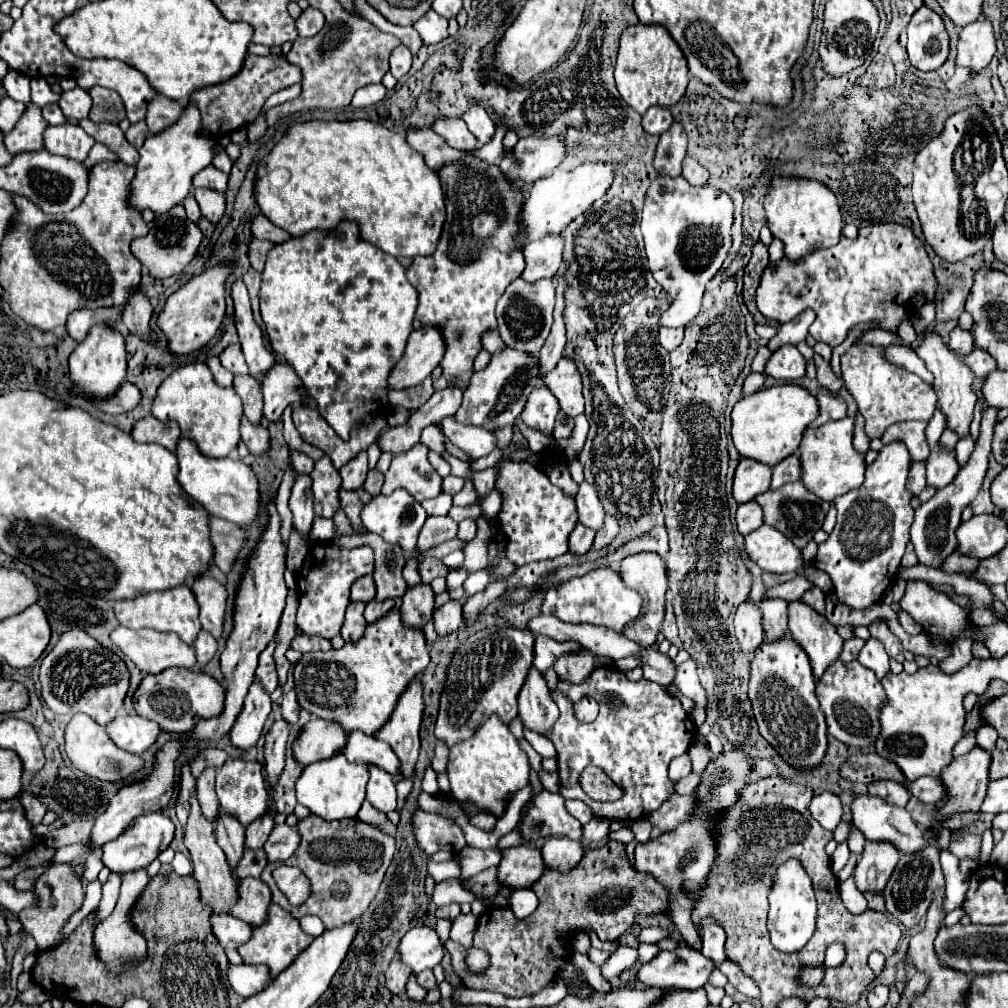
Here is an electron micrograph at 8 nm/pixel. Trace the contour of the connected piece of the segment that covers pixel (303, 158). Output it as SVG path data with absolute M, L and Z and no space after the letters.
M311 120L287 128L283 138L257 164L255 202L261 214L291 236L303 236L309 230L331 230L341 220L357 220L363 238L395 258L431 256L445 222L439 176L429 170L421 154L401 134L371 120Z

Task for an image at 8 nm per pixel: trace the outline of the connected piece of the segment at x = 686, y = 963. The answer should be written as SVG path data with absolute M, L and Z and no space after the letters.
M679 946L673 952L663 950L657 958L647 962L637 978L651 988L697 990L707 984L713 970L713 962L701 952L695 952L689 946Z

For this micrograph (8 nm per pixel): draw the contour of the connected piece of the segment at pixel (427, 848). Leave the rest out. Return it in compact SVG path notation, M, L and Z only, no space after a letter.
M415 810L413 814L413 834L417 846L427 854L435 854L439 850L447 850L451 854L459 854L465 846L465 836L461 826L451 818L437 812Z

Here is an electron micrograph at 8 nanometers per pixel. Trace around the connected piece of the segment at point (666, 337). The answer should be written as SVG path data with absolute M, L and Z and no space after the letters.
M679 326L679 328L661 328L659 330L659 342L661 342L661 346L665 348L665 350L675 350L681 342L683 342L683 326Z

